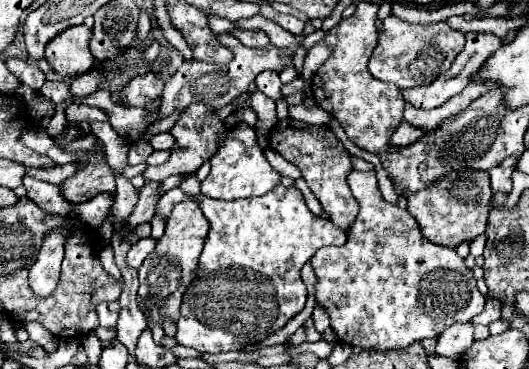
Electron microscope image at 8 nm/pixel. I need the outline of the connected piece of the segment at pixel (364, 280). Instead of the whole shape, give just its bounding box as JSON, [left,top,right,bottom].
[312,170,486,350]

